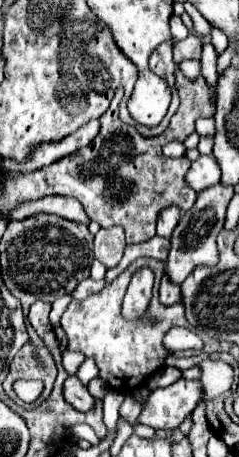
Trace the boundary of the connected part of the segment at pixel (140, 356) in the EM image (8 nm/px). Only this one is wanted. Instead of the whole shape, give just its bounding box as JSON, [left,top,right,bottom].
[62,257,198,393]

